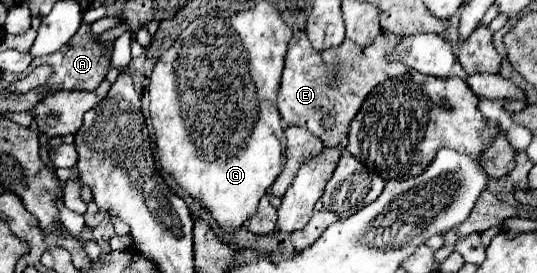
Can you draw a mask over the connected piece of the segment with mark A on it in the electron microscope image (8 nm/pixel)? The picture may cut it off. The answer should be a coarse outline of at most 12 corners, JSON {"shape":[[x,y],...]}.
{"shape":[[82,23],[76,37],[30,67],[50,65],[44,95],[92,91],[106,79],[108,49]]}

